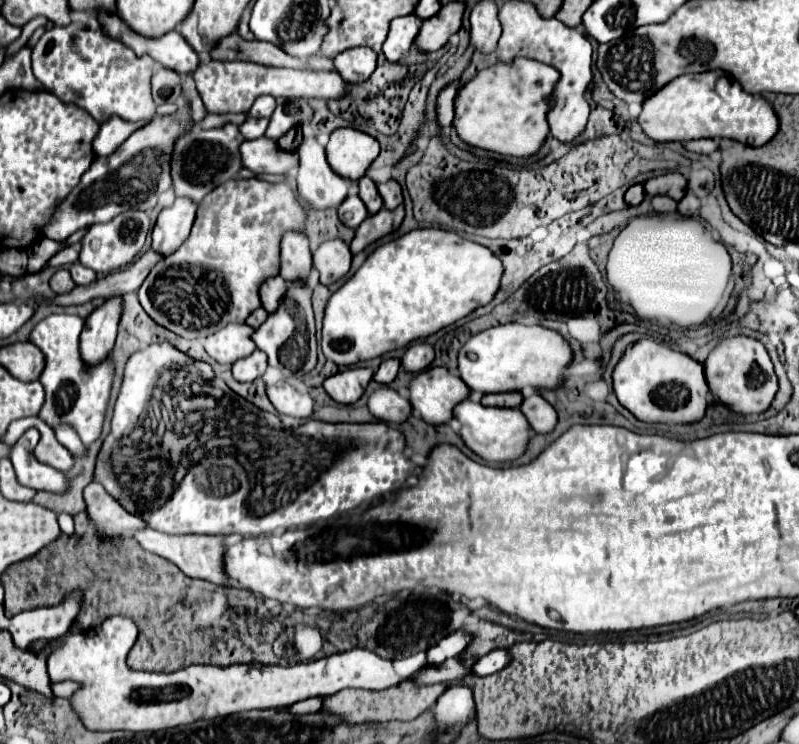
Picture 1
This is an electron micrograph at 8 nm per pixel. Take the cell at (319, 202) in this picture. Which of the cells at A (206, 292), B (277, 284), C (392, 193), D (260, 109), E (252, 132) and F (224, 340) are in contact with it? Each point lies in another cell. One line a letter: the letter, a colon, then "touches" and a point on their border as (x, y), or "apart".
A: touches (297, 196)
B: apart
C: apart
D: apart
E: apart
F: apart

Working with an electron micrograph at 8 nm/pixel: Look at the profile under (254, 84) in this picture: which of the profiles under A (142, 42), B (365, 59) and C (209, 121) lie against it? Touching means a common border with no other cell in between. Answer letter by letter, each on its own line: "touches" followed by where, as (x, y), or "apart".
A: touches (196, 68)
B: touches (341, 77)
C: touches (227, 113)

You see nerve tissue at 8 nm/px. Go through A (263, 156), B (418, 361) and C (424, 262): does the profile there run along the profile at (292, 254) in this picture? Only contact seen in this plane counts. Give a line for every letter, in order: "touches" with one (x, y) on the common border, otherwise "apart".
A: apart
B: apart
C: apart

